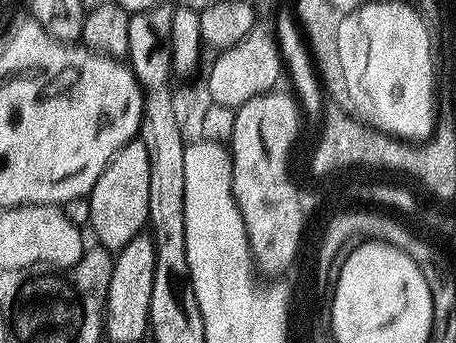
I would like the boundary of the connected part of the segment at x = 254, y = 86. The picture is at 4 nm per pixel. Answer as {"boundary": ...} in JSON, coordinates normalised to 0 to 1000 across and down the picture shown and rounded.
{"boundary":[[[561,82],[537,111],[533,122],[524,122],[507,143],[482,149],[474,160],[476,175],[469,181],[456,233],[450,233],[450,254],[461,271],[467,300],[489,306],[507,318],[524,318],[544,297],[546,289],[559,286],[564,277],[588,271],[610,248],[610,227],[621,216],[621,178],[612,155],[610,131],[596,105],[596,96]]]}

